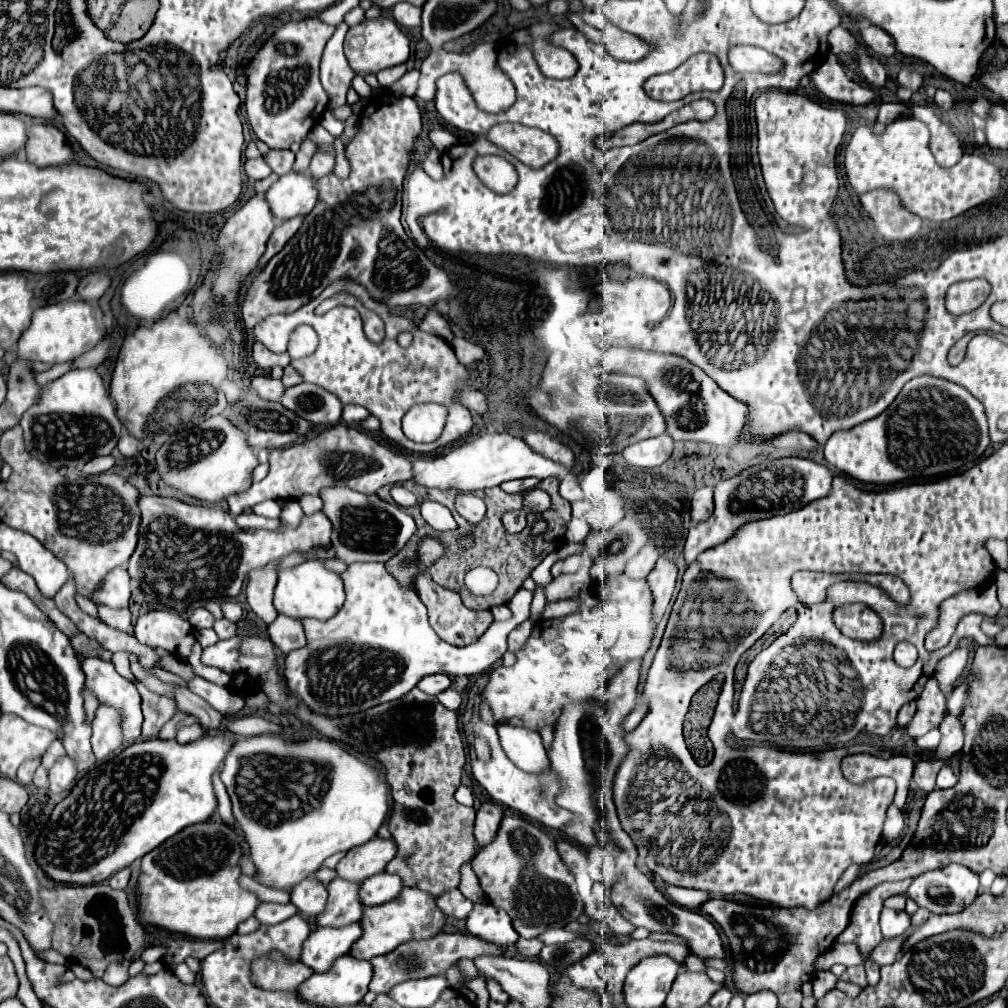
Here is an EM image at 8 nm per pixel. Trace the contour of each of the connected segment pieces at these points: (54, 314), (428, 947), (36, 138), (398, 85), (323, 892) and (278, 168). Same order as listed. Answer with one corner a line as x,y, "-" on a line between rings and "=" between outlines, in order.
77,298
65,300
61,304
37,308
33,312
29,328
21,334
17,342
17,354
29,362
45,362
45,364
61,364
81,356
91,350
105,336
105,322
101,322
101,308
97,304
89,304
=
439,932
431,938
425,940
409,940
403,942
399,948
395,948
389,954
371,958
373,966
373,978
369,984
369,990
375,994
385,994
389,992
395,984
405,982
409,978
429,978
429,976
445,976
447,968
461,960
461,958
477,958
477,956
503,956
503,950
497,944
489,944
481,938
469,936
469,934
447,934
=
33,124
27,130
25,152
27,160
39,168
73,160
73,150
69,148
65,134
53,124
=
411,70
407,72
399,82
395,82
389,90
393,94
405,94
405,96
413,96
415,88
417,88
417,78
419,78
419,70
=
313,876
301,880
291,888
291,902
299,908
301,914
317,916
323,912
327,902
327,888
=
269,150
267,154
263,154
265,162
271,166
271,170
279,176
287,174
293,166
293,160
295,160
295,154
291,150

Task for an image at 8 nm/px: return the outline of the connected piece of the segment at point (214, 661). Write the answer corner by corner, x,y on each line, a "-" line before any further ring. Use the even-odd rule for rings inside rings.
235,636
233,640
219,640
217,644
213,644
209,648
203,648
201,662
205,666
213,666
213,668
219,668
219,670
227,672
229,676
241,672
241,666
237,664
239,642
241,642
241,636

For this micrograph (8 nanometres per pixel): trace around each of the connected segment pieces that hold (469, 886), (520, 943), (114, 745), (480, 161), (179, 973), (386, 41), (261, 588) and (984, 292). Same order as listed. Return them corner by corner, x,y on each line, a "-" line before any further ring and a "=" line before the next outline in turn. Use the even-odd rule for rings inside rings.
465,862
461,866
461,884
459,884
459,890
471,900
471,902
483,902
483,894
481,894
481,886
479,886
479,880
475,876
475,872
471,870
471,862
=
519,938
517,940
517,952
523,956
523,958
535,958
543,948
543,942
539,938
=
99,704
95,718
91,722
91,728
93,728
91,746
93,746
97,760
105,760
111,752
115,752
119,746
123,746
121,714
117,712
117,708
=
481,156
473,162
473,170
479,180
497,194
507,194
517,184
515,168
501,156
=
181,962
181,964
175,964
173,966
173,973
183,984
193,984
195,982
195,974
187,968
187,964
185,962
=
391,18
363,20
359,26
349,28
343,48
347,62
355,70
355,74
377,74
379,70
403,64
409,58
409,40
=
269,564
261,570
253,570
247,582
247,602
251,610
265,622
271,624
275,620
273,608
273,588
277,584
277,564
=
967,280
957,282
947,290
945,296
945,308
951,314
965,314
973,308
979,308
987,296
991,294
991,284
987,280

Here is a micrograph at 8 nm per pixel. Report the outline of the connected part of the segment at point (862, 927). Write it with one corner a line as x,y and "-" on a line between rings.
909,880
899,882
883,882
875,886
869,894
865,894
853,910
851,922
845,932
837,938
839,942
857,942
861,950
869,952
881,942
881,928
879,928
879,914
883,902
893,894
905,894
909,888

